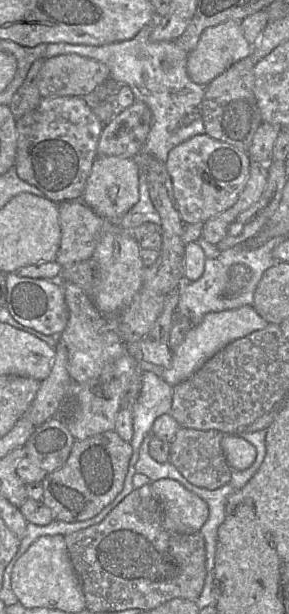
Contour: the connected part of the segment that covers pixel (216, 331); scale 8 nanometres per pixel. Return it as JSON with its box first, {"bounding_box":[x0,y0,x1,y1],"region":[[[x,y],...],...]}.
{"bounding_box":[141,305,269,386],"region":[[[246,305],[233,310],[213,312],[205,315],[197,326],[192,327],[186,334],[182,343],[172,351],[171,367],[163,368],[141,360],[142,371],[150,371],[160,376],[171,386],[190,378],[210,358],[232,341],[264,329],[269,323],[264,320],[254,309],[253,305]]]}

